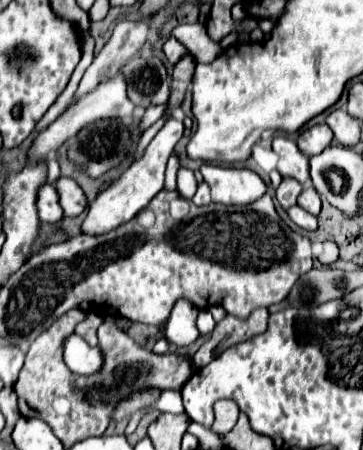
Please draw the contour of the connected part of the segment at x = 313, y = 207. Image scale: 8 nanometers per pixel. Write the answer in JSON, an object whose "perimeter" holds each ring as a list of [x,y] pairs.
{"perimeter":[[[310,185],[304,187],[304,191],[302,191],[300,197],[298,197],[298,205],[300,205],[302,209],[306,209],[308,213],[318,215],[318,213],[320,213],[320,197],[318,197],[316,189],[310,187]]]}

